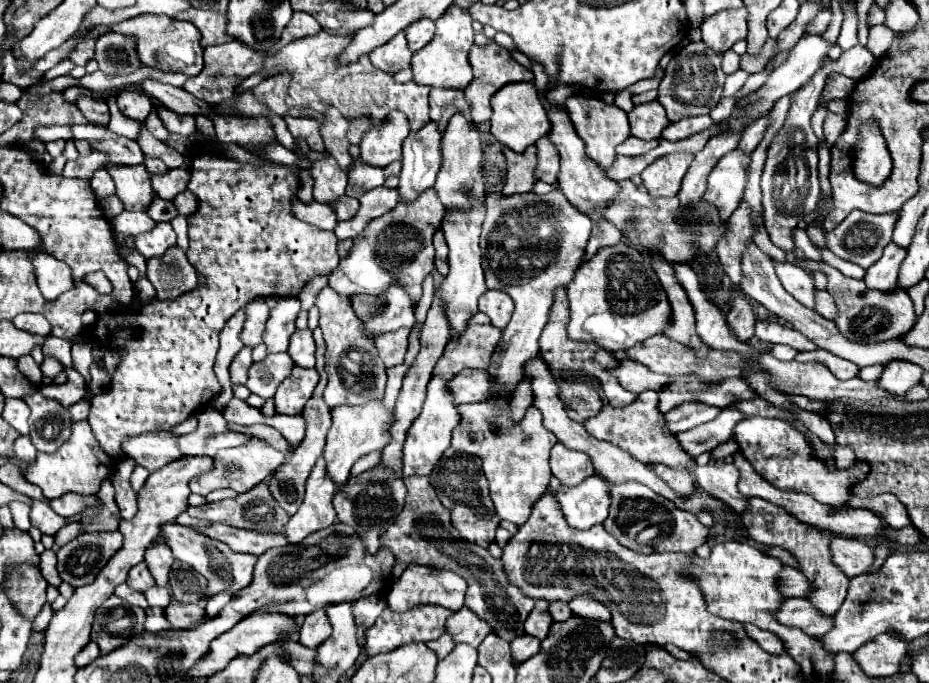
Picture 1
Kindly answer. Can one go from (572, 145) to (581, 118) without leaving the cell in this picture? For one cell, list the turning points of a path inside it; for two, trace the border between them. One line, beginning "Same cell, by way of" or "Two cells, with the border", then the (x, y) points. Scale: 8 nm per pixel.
Two cells, with the border (564, 108), (567, 110), (576, 132), (584, 141), (586, 154), (605, 171)

